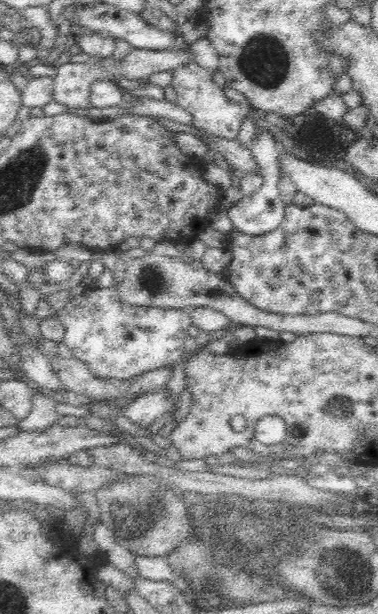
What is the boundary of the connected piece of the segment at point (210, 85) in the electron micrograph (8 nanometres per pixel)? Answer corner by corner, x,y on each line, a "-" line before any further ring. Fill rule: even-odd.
193,60
190,64
178,67
173,74
171,86
178,96
177,105
192,115
191,125
212,136
229,140
239,135
238,132
244,118
250,117
250,114
238,103
230,101
223,90
214,83
212,72
204,70

